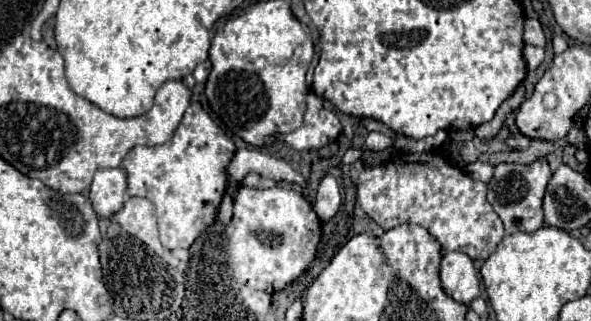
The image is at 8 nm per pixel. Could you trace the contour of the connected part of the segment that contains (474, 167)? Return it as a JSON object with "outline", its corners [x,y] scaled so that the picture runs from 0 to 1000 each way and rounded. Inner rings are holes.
{"outline":[[[790,508],[785,520],[787,533],[800,555],[819,570],[826,570],[834,551],[836,520],[827,508]]]}

